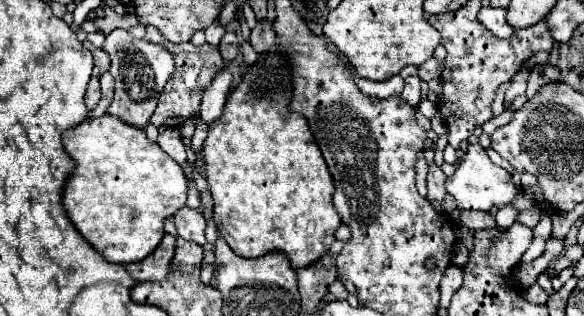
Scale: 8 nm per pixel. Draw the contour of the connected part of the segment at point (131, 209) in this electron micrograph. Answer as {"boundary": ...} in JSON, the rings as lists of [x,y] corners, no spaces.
{"boundary":[[[107,113],[65,131],[63,147],[75,163],[63,187],[63,209],[75,229],[107,261],[127,265],[147,257],[165,233],[163,219],[171,217],[187,201],[187,181],[181,167],[157,143],[151,143],[145,137],[145,131],[135,129]]]}

